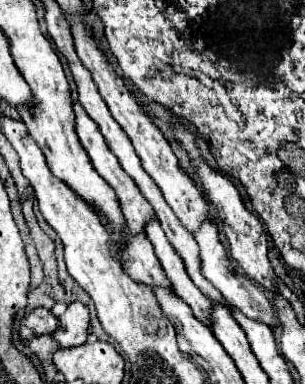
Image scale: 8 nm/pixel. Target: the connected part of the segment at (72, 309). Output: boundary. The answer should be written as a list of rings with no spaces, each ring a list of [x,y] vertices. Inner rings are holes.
[[[71,302],[63,316],[59,316],[59,328],[51,334],[59,348],[73,348],[85,344],[89,330],[89,310],[81,302]]]

